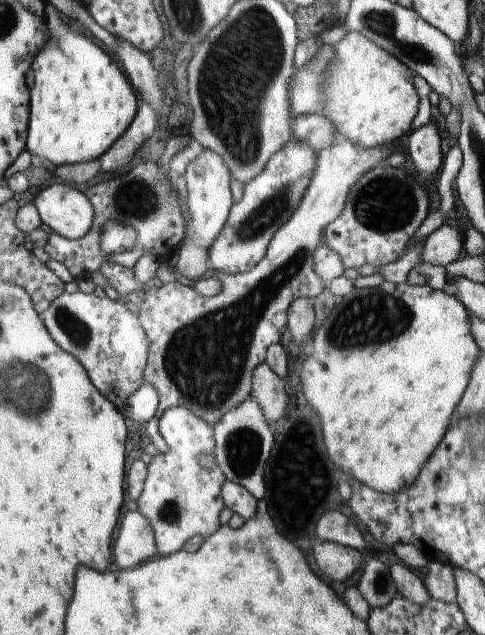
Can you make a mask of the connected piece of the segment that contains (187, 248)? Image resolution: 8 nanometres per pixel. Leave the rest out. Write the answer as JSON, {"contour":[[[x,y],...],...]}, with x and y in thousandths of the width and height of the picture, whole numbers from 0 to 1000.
{"contour":[[[437,235],[421,238],[388,258],[377,280],[384,282],[386,321],[392,345],[381,353],[381,384],[367,394],[369,405],[365,428],[388,441],[408,443],[410,438],[433,420],[429,413],[429,395],[437,381],[456,367],[462,351],[472,339],[472,331],[482,324],[476,307],[476,271],[462,258],[456,246]]]}

